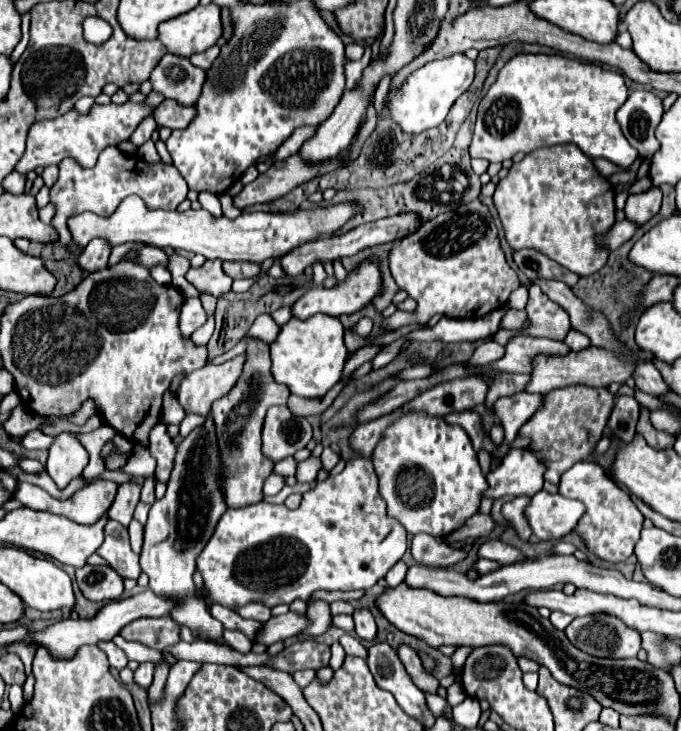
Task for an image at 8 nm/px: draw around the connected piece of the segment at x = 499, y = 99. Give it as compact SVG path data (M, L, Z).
M516 55L502 67L496 83L490 87L478 107L470 157L482 157L490 163L502 163L506 159L512 159L516 153L532 153L540 147L574 143L590 159L602 157L622 169L628 169L636 161L638 153L622 135L616 121L616 111L624 105L626 99L628 89L618 71L608 71L600 65L562 55Z

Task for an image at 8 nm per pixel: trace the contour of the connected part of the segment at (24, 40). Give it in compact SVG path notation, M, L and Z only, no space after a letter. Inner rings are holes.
M30 12L23 14L21 17L22 17L22 25L21 25L22 37L20 42L15 47L14 51L10 56L13 65L18 61L22 53L26 50L26 47L28 46L30 39L30 34L29 34L30 19L31 19Z

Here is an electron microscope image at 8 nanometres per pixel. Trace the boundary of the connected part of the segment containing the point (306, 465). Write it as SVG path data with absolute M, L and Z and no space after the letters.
M308 457L306 461L298 463L298 473L296 473L296 479L300 483L314 483L316 477L318 477L318 471L322 469L322 461L320 457Z

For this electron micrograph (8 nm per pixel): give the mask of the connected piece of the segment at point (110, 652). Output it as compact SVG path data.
M108 641L108 643L98 643L98 647L108 655L110 667L116 667L116 669L120 671L120 669L124 669L124 667L128 665L128 657L126 657L126 653L124 653L122 649L118 649L112 641Z

